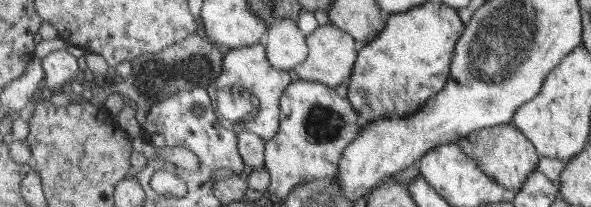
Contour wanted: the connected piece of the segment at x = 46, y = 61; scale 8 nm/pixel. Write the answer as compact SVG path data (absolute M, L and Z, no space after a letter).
M66 49L53 51L42 60L46 73L46 82L61 87L67 82L79 80L83 70L82 59L77 59Z

